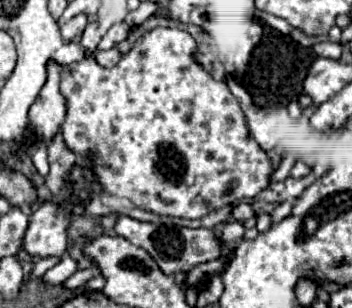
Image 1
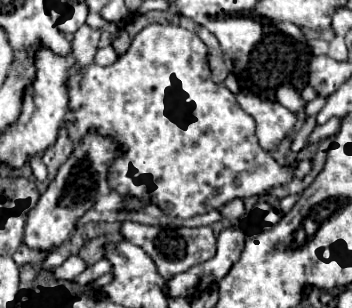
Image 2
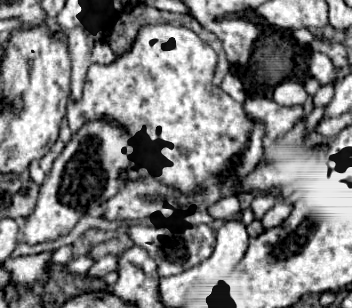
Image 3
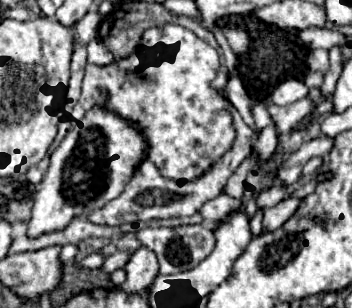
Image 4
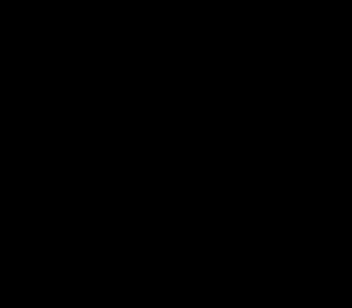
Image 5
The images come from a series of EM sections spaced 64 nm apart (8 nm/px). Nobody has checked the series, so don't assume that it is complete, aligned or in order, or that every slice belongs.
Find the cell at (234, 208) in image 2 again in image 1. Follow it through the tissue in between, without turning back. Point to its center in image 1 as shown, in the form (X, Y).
(244, 212)

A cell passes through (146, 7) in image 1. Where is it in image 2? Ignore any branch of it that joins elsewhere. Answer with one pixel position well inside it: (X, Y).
(152, 5)

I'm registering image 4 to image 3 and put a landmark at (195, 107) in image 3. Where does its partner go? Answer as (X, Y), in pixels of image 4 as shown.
(195, 107)

